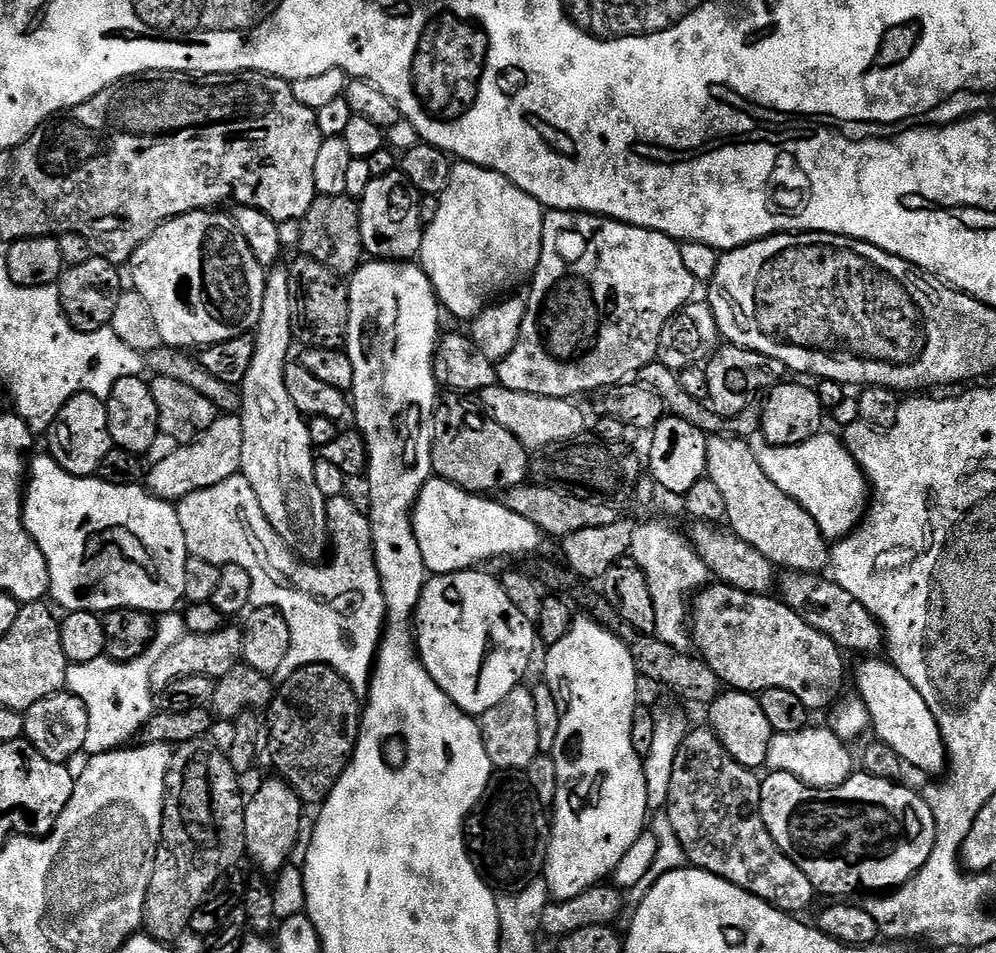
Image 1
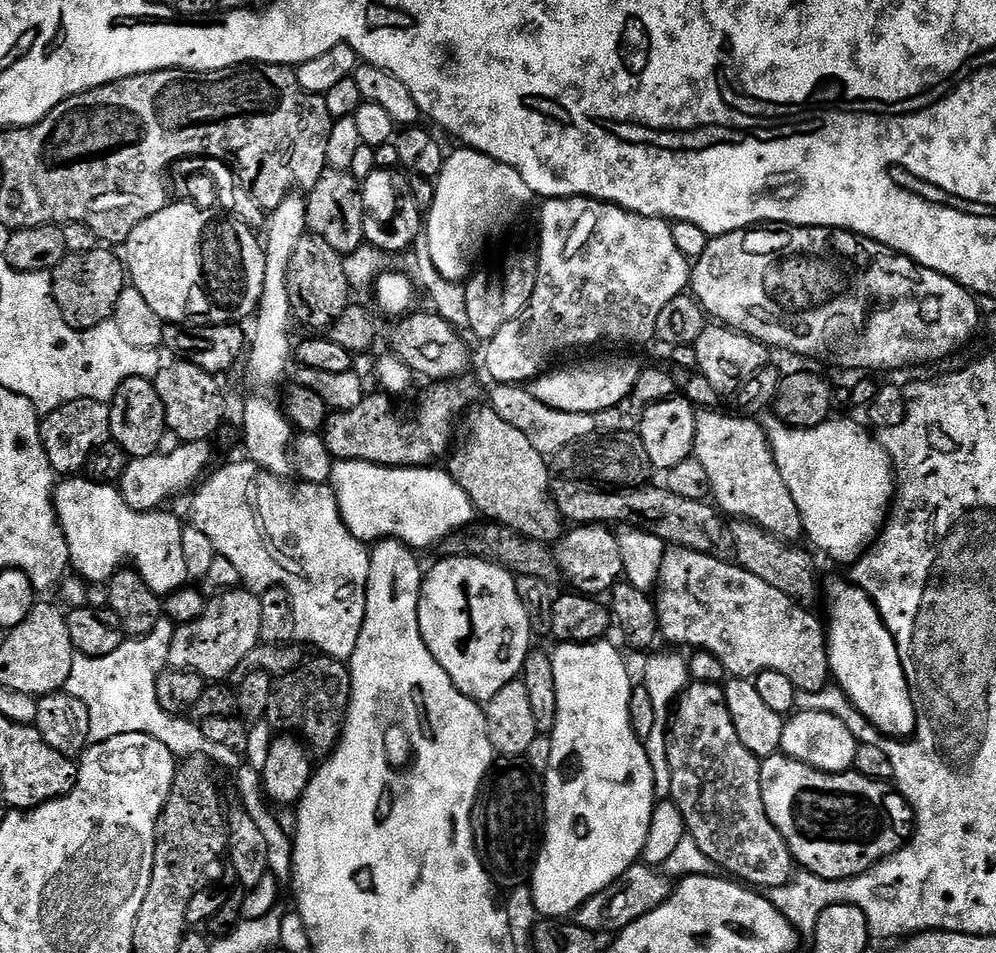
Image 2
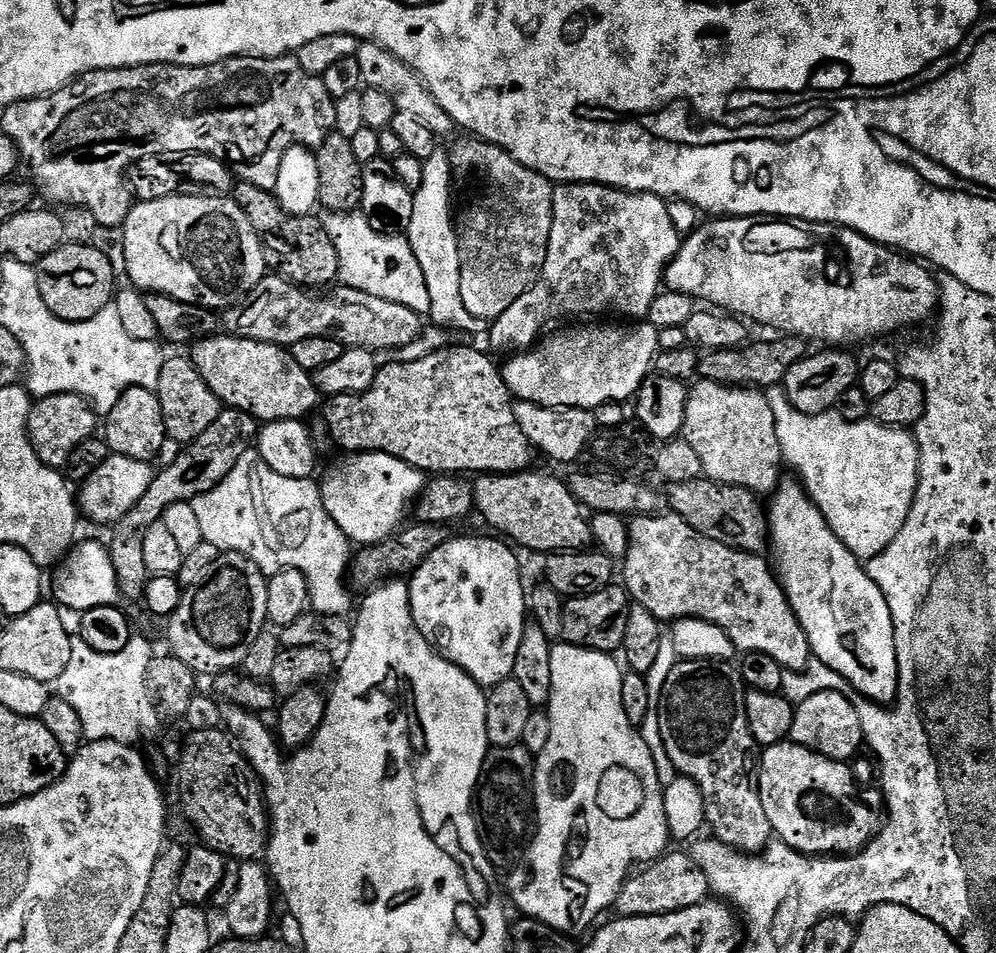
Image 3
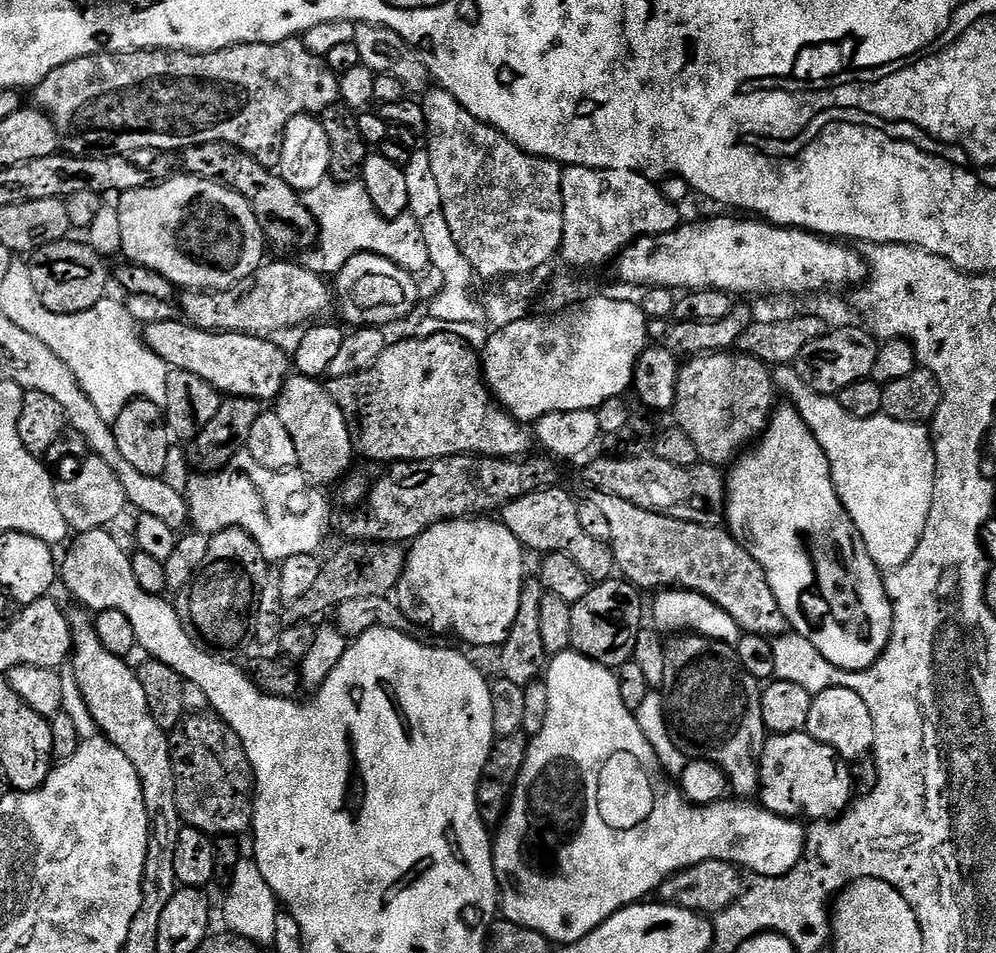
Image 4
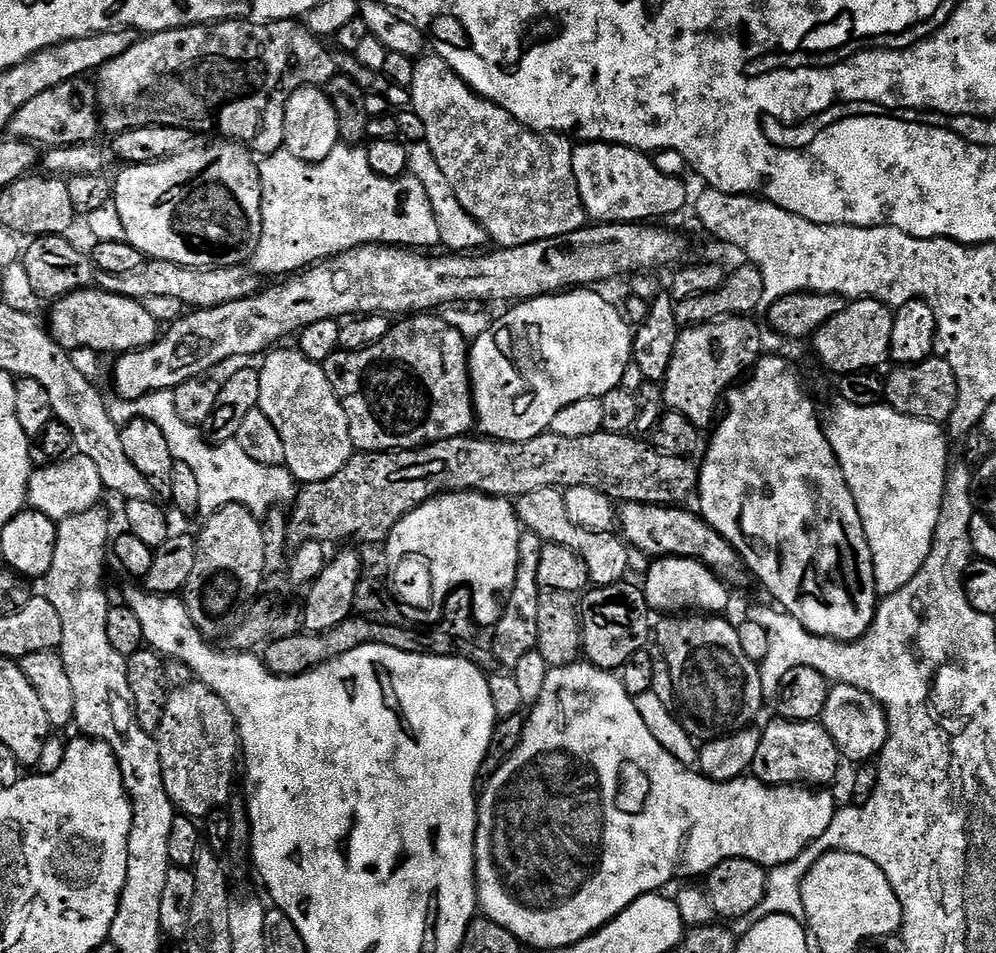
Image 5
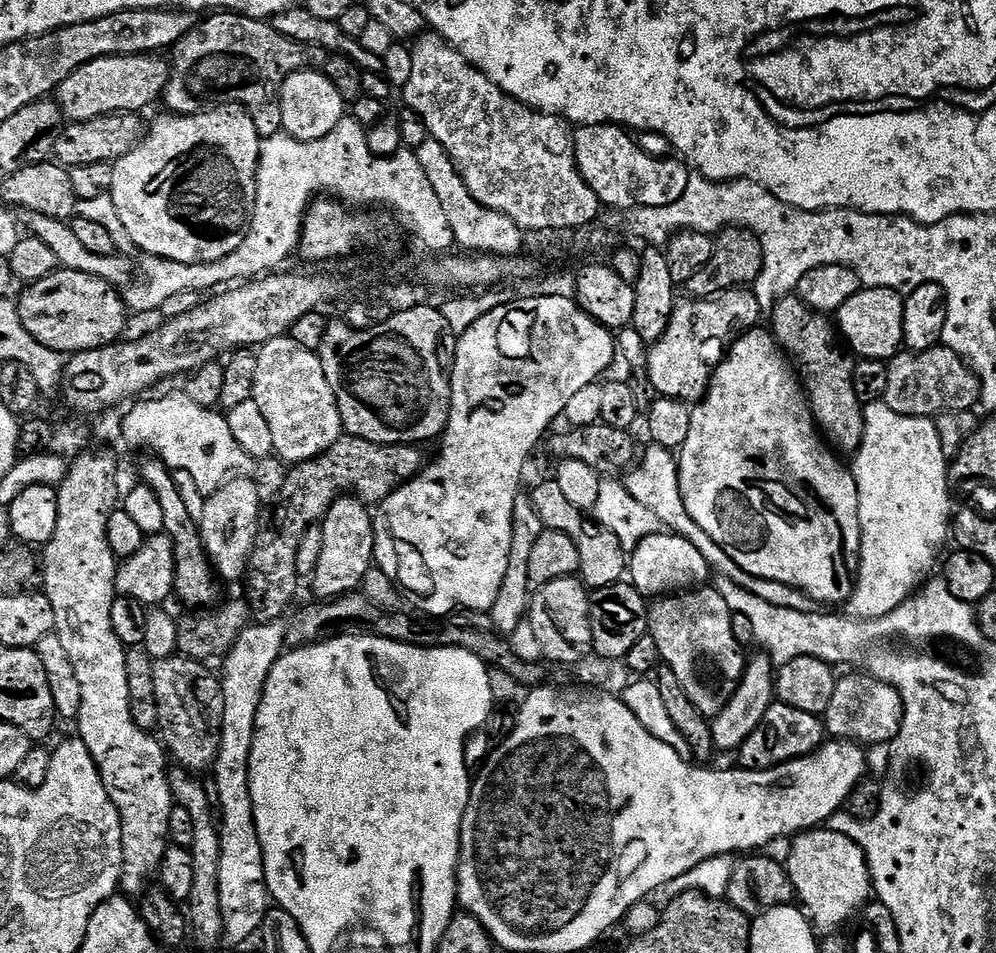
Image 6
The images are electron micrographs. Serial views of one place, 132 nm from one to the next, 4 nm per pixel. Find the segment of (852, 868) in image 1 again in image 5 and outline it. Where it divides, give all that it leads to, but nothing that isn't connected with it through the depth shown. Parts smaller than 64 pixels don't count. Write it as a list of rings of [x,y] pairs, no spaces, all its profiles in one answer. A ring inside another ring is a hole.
[[[772,718],[768,725],[763,725],[760,741],[758,742],[758,754],[754,754],[750,772],[755,779],[762,784],[790,784],[793,786],[828,786],[828,783],[836,776],[836,771],[842,765],[842,757],[834,738],[825,730],[823,723],[811,720],[810,722],[798,722],[797,720],[782,720]]]

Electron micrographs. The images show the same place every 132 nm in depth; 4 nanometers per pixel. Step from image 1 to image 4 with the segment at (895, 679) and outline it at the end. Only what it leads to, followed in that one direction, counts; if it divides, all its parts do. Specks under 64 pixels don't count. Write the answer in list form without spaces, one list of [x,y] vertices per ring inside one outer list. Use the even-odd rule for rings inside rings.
[[[777,407],[773,411],[772,418],[768,421],[764,435],[760,437],[758,443],[749,447],[731,465],[732,473],[729,471],[726,476],[728,485],[726,528],[731,532],[733,538],[752,555],[754,562],[758,562],[758,566],[762,566],[762,570],[770,582],[770,590],[774,590],[774,598],[778,598],[778,606],[782,610],[785,621],[790,625],[791,631],[810,641],[814,650],[818,650],[818,654],[822,654],[822,658],[826,658],[826,662],[847,672],[861,672],[874,666],[874,662],[886,650],[888,639],[892,633],[892,603],[888,601],[888,591],[884,589],[884,576],[881,569],[877,568],[870,558],[870,554],[862,542],[862,534],[858,534],[858,526],[854,526],[846,506],[842,506],[842,502],[838,498],[838,490],[834,486],[834,478],[830,474],[830,462],[826,458],[826,450],[822,450],[822,446],[818,446],[818,438],[814,438],[810,426],[806,426],[799,408],[788,407]]]

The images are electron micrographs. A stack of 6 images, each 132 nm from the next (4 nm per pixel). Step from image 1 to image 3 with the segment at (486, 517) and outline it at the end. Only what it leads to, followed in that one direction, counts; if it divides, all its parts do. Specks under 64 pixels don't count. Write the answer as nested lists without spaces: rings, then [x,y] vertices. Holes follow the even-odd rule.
[[[354,452],[341,455],[337,464],[319,477],[322,506],[334,518],[338,530],[356,546],[387,540],[405,523],[408,507],[424,491],[425,473],[385,452]]]

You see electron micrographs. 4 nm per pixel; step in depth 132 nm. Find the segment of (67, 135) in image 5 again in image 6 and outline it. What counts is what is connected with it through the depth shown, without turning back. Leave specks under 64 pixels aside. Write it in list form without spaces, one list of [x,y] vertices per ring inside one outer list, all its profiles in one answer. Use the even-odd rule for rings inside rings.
[[[149,54],[147,56],[103,56],[94,62],[86,62],[86,66],[78,66],[66,82],[62,82],[54,93],[54,99],[64,111],[69,121],[85,124],[88,120],[102,118],[103,116],[115,116],[121,112],[143,113],[143,108],[148,108],[152,103],[163,97],[168,85],[170,64],[163,55]]]

